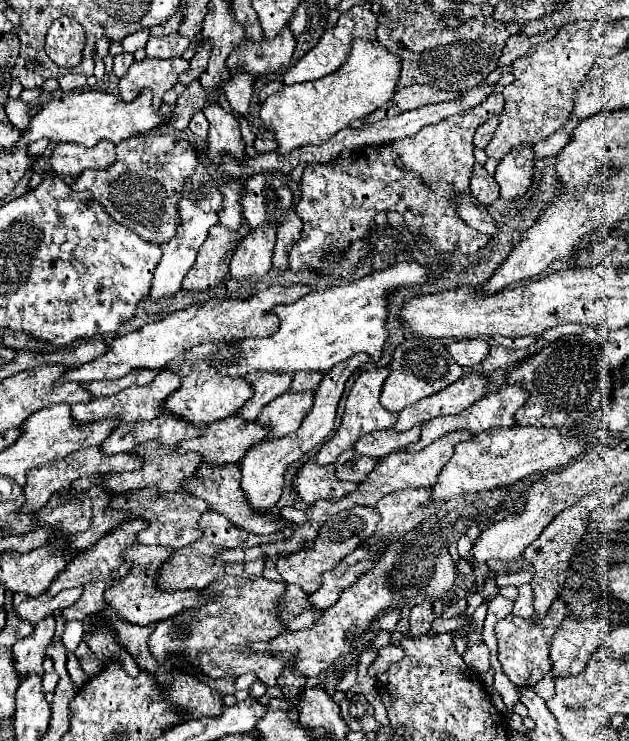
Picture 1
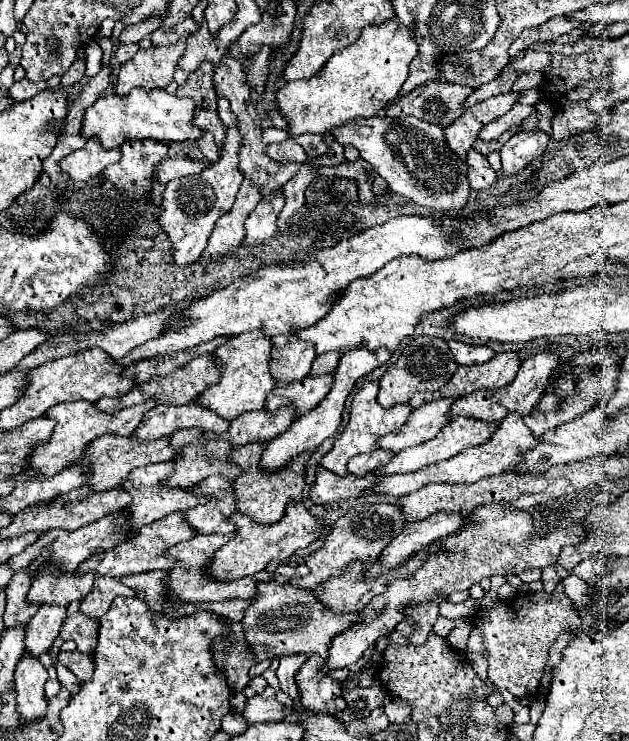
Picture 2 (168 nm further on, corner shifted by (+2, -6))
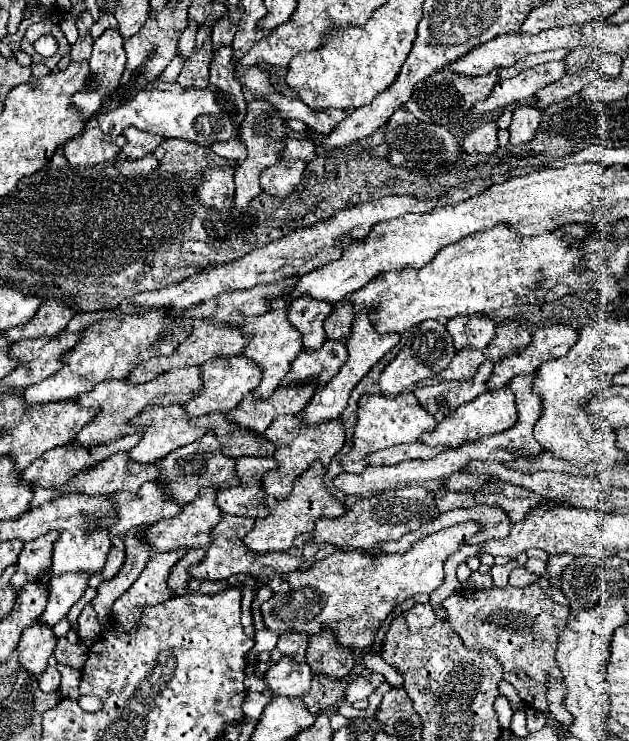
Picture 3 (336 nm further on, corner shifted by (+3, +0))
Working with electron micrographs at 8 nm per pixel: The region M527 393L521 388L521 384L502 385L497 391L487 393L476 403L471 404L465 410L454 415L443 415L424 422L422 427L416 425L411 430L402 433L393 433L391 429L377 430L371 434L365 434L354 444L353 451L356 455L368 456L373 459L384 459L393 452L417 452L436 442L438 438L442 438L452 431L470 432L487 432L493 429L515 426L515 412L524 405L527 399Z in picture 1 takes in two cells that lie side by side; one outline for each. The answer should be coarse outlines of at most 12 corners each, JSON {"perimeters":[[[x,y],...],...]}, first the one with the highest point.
{"perimeters":[[[502,385],[454,415],[424,422],[417,452],[452,431],[487,432],[515,426],[527,393]],[[419,425],[377,430],[358,439],[356,455],[381,460],[417,442]]]}

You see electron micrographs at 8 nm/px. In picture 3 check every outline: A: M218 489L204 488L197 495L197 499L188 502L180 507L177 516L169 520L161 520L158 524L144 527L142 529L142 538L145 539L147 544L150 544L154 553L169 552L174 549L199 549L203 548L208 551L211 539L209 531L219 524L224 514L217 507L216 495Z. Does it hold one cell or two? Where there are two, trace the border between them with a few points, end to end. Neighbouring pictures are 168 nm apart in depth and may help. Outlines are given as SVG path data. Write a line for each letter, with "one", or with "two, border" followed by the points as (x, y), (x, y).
A: one

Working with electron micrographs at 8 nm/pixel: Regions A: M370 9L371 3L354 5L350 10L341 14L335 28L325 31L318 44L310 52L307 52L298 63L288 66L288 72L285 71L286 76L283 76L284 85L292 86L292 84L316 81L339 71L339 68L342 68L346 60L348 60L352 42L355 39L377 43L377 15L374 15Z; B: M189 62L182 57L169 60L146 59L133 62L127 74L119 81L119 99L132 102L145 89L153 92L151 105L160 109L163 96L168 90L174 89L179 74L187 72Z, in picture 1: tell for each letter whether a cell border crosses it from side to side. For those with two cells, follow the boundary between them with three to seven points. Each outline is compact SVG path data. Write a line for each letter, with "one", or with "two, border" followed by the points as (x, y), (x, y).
A: one
B: one

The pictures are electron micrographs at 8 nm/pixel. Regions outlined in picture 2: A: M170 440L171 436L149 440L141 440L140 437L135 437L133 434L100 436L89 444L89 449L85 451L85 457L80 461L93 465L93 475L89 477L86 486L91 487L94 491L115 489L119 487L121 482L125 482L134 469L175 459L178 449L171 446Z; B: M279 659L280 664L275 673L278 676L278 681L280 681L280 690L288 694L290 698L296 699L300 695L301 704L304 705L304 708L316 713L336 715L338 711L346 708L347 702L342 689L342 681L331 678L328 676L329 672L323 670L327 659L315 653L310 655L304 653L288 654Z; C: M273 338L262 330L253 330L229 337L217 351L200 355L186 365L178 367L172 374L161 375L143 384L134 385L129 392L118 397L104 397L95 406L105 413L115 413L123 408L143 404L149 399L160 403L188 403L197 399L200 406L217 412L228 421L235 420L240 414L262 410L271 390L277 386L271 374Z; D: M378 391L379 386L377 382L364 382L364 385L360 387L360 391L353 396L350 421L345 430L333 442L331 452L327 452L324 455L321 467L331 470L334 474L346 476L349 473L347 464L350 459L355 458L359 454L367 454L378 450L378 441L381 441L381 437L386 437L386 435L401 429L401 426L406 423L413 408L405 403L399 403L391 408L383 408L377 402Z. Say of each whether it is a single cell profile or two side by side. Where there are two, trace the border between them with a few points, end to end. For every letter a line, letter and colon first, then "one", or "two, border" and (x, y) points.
A: one
B: two, border (308, 655), (296, 674), (296, 685), (299, 694)
C: two, border (213, 353), (212, 356), (220, 366), (219, 379), (197, 398)
D: one

